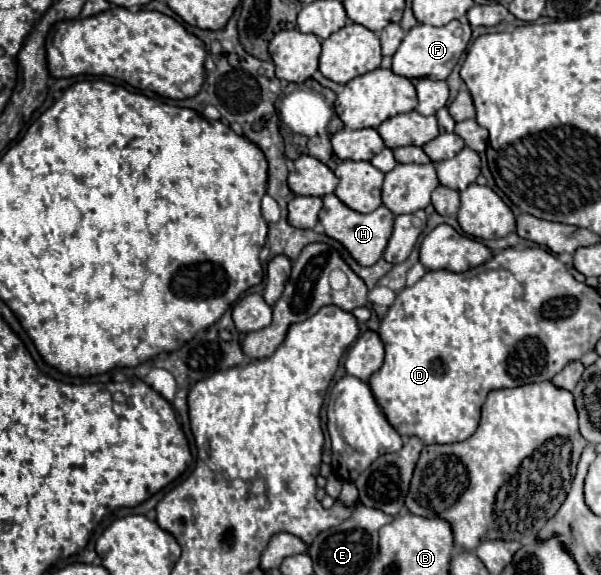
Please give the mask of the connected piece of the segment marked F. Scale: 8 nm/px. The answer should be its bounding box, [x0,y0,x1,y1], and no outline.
[391,20,471,80]

